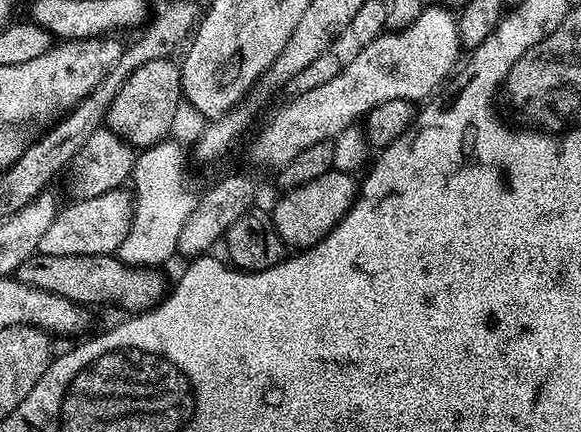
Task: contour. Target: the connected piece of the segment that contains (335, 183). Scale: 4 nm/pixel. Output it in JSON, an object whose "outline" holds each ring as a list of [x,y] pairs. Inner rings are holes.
{"outline":[[[333,170],[322,174],[322,178],[314,178],[314,182],[306,182],[301,188],[285,191],[284,197],[270,208],[272,225],[285,245],[292,247],[293,244],[293,249],[303,250],[326,238],[355,203],[358,195],[356,178],[353,173]]]}

